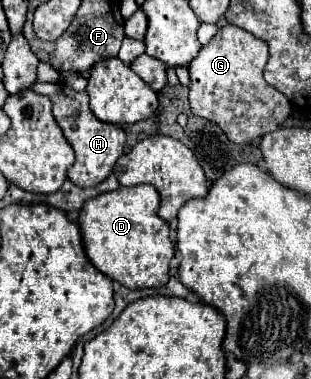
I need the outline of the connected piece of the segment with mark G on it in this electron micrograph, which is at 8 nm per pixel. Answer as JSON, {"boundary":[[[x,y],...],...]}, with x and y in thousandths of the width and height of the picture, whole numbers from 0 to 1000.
{"boundary":[[[727,63],[695,95],[650,121],[637,148],[605,169],[611,185],[611,280],[643,311],[695,322],[746,375],[797,380],[817,364],[887,343],[939,296],[913,248],[868,227],[842,190],[862,158],[862,116],[817,90]]]}

